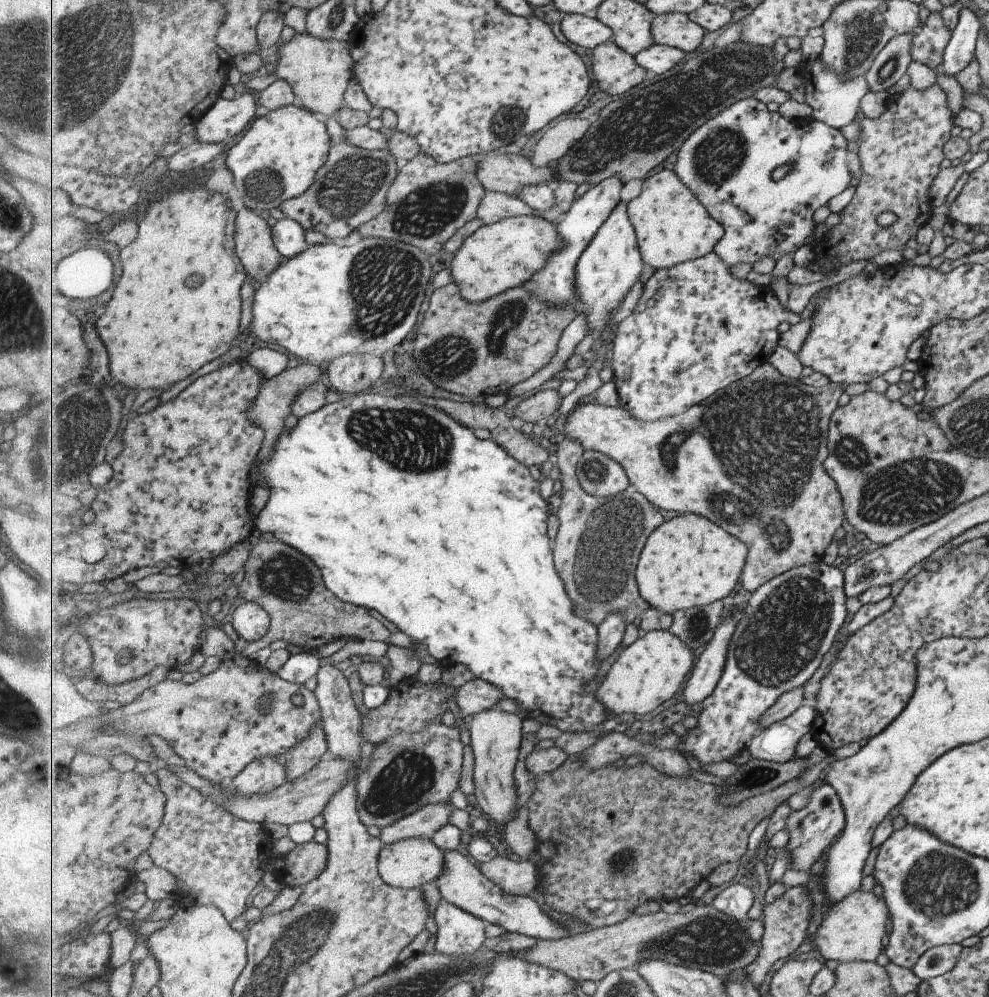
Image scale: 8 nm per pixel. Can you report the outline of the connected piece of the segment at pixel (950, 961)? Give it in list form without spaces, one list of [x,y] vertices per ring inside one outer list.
[[[957,943],[931,947],[919,957],[910,970],[920,981],[941,976],[955,966],[961,949],[961,944]]]

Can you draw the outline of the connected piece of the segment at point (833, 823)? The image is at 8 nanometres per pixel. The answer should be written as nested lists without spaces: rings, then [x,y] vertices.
[[[825,783],[811,788],[807,804],[801,810],[793,810],[784,826],[789,840],[784,846],[793,854],[791,869],[806,872],[821,856],[823,850],[831,848],[845,826],[844,812],[835,790]]]

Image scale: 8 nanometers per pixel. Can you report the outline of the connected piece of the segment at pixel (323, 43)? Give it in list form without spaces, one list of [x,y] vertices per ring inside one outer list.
[[[309,32],[296,34],[291,39],[283,38],[282,41],[282,46],[278,46],[277,68],[274,72],[277,78],[293,88],[302,105],[310,111],[320,113],[321,117],[339,115],[339,110],[345,104],[345,92],[349,82],[354,78],[354,60],[350,45],[336,38],[319,40]]]

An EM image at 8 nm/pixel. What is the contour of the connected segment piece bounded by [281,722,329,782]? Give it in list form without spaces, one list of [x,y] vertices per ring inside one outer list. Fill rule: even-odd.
[[[321,722],[321,726],[317,726],[317,730],[313,730],[309,738],[305,738],[305,742],[300,742],[287,754],[281,756],[281,761],[288,767],[287,782],[293,782],[303,774],[311,772],[327,754],[329,754],[327,733],[324,722]]]

